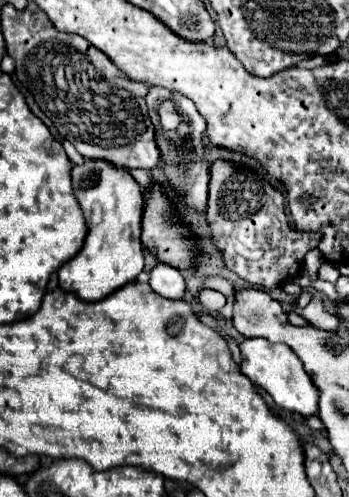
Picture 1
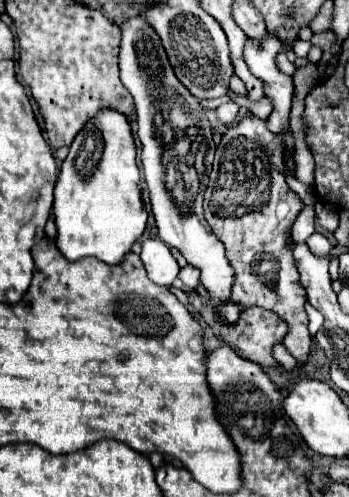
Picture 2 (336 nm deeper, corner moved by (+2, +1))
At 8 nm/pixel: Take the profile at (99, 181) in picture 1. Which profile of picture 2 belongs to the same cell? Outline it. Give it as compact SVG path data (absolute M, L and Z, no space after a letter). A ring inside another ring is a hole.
M100 109L94 115L94 119L90 119L78 131L78 137L74 137L70 145L70 153L64 159L60 177L56 181L54 215L58 227L56 245L62 251L62 255L70 261L76 261L86 255L94 255L96 259L108 265L118 265L124 259L124 255L130 251L132 243L138 241L138 237L144 233L148 215L142 203L140 171L136 165L136 145L134 145L128 117L124 113L118 113L116 109Z

